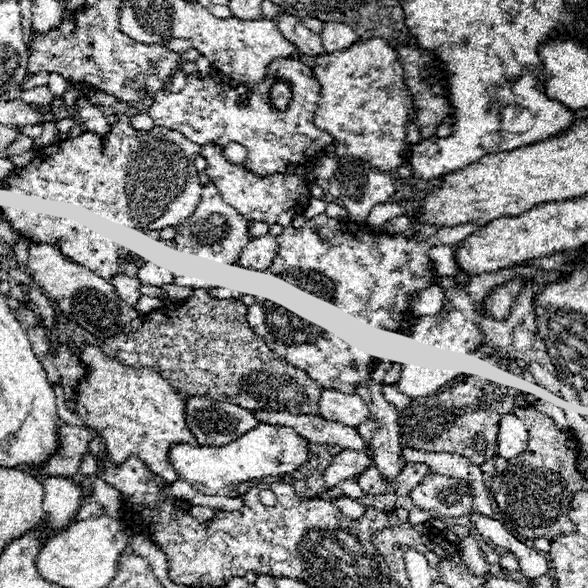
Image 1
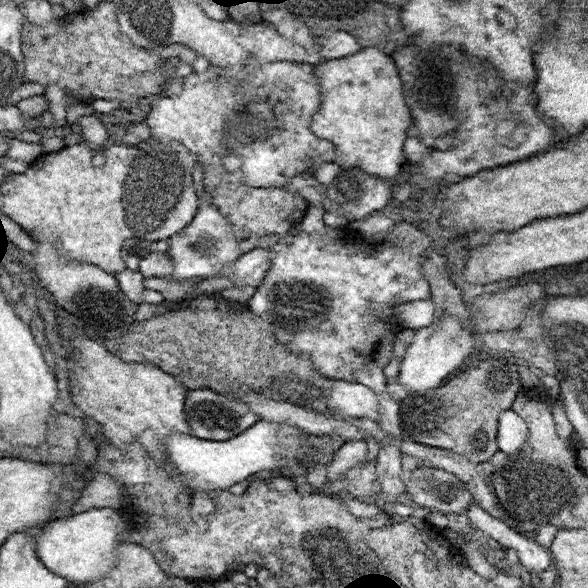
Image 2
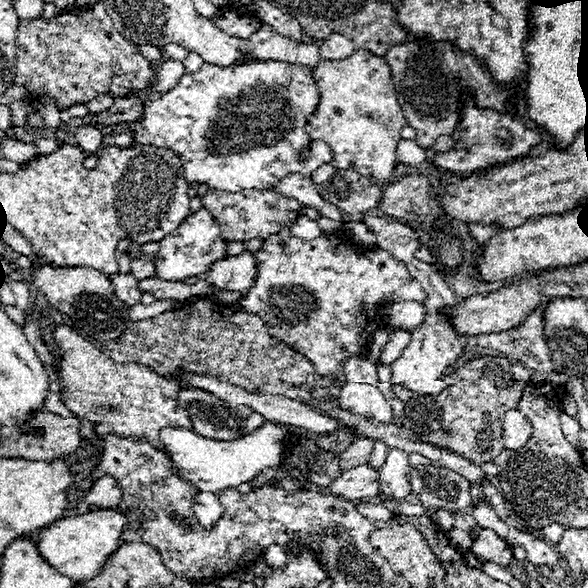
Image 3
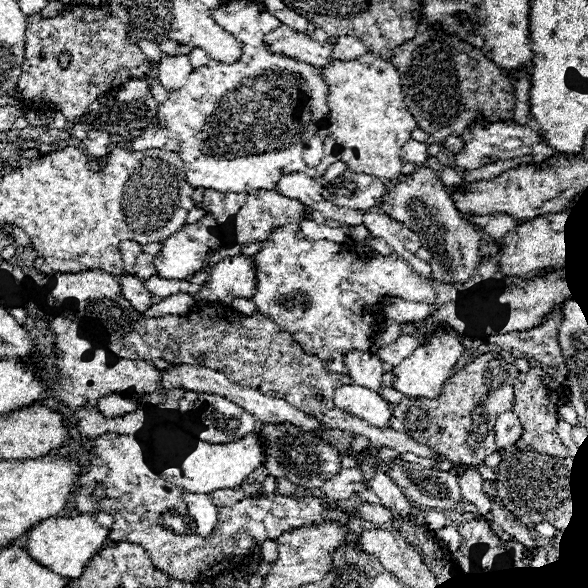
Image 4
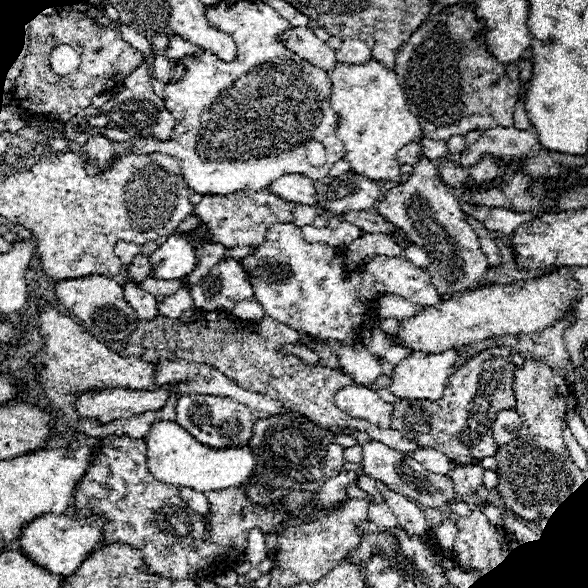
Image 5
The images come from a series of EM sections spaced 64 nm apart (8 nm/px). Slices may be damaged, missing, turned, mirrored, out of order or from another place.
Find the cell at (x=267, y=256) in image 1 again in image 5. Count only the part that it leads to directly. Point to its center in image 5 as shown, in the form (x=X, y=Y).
(x=226, y=284)

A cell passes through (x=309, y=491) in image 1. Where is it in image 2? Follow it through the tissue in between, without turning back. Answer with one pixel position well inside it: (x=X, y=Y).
(x=318, y=474)

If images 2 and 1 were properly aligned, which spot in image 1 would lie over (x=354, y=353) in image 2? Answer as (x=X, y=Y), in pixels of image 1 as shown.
(x=350, y=365)

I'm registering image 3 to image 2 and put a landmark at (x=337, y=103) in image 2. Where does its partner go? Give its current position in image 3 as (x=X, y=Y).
(x=330, y=104)

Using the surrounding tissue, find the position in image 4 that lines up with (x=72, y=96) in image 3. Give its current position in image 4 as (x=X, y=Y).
(x=79, y=95)

